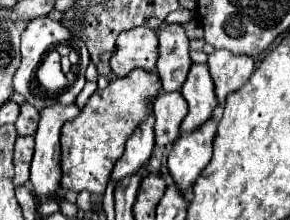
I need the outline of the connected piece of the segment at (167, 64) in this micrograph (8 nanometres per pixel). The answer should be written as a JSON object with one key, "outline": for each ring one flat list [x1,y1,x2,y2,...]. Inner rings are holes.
{"outline":[[163,25,159,29,159,59,157,75,161,79,163,91,179,91,185,83,187,71,191,67,189,59,189,39,181,25]]}

